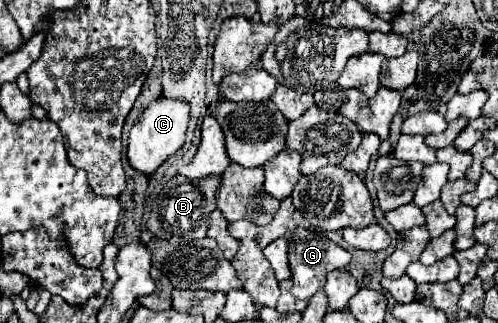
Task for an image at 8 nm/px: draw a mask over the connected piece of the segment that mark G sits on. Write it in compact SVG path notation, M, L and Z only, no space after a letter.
M297 227L293 231L289 231L287 235L287 243L289 243L289 267L291 267L291 279L293 279L293 295L297 299L311 299L317 291L323 289L325 285L325 277L329 271L335 269L343 269L349 265L351 261L351 253L345 251L343 247L339 247L337 243L333 243L329 237L325 237L325 233L319 231L309 231L305 227Z

